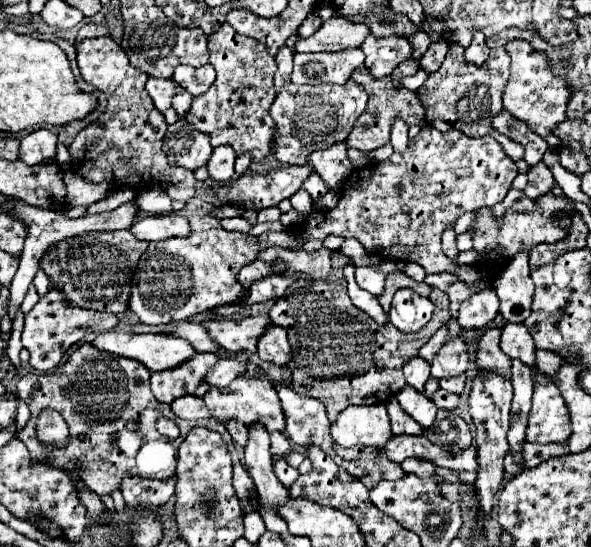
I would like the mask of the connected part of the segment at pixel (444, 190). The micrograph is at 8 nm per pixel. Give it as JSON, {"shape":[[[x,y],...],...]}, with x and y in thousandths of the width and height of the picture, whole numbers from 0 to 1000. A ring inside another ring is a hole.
{"shape":[[[717,230],[707,241],[707,249],[694,256],[694,267],[684,282],[663,282],[657,293],[643,300],[623,300],[613,311],[602,311],[589,325],[585,351],[579,351],[572,377],[565,384],[521,395],[511,406],[508,424],[514,431],[538,439],[548,439],[555,428],[569,428],[579,435],[602,435],[623,461],[636,461],[646,472],[704,479],[721,494],[721,501],[761,497],[775,505],[775,512],[782,512],[792,527],[809,527],[822,519],[829,523],[829,508],[816,505],[804,484],[778,486],[758,468],[748,468],[745,428],[755,417],[765,417],[782,391],[819,377],[829,380],[839,369],[853,366],[873,318],[876,318],[873,300],[863,293],[863,285],[856,285],[849,267],[831,249],[795,252],[775,238],[761,238],[748,245],[731,230]]]}

